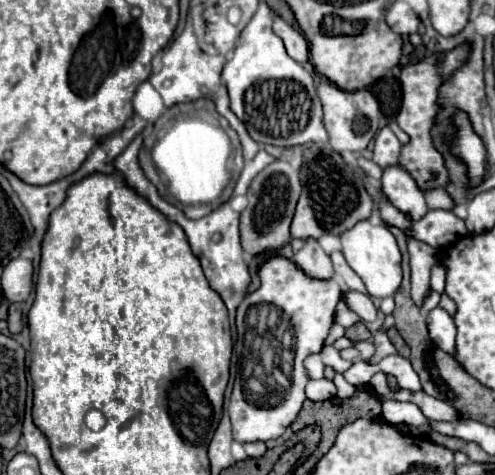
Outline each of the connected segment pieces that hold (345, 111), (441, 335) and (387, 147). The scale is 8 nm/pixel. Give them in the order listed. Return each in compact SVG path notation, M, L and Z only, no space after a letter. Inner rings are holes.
M322 80L318 86L318 96L324 106L324 124L330 134L330 144L336 152L360 152L364 150L374 134L378 132L378 118L380 118L380 106L376 98L368 90L356 90L356 92L346 92L340 90L336 84Z
M434 308L428 314L428 332L440 350L448 354L456 352L456 324L444 308Z
M384 126L374 140L374 156L372 160L380 166L380 168L388 168L388 166L396 166L398 164L398 156L400 156L400 140L396 138L396 134Z

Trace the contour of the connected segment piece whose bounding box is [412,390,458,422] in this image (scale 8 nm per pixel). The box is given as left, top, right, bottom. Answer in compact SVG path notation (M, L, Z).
M418 390L414 392L414 400L412 400L422 412L426 418L430 420L456 420L458 418L458 412L444 400L438 400L438 398L432 398L428 396L424 390Z

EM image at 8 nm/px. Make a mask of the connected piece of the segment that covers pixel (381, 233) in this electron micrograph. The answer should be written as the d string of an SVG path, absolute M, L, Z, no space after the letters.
M362 220L354 228L346 230L342 236L344 256L350 268L362 278L372 298L386 298L394 296L402 284L402 254L394 234L384 224L374 224L372 220Z

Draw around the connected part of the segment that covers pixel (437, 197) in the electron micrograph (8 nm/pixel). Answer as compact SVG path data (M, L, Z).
M442 188L440 190L426 190L426 202L430 208L444 208L444 210L452 208L452 200Z

